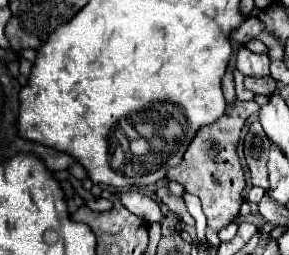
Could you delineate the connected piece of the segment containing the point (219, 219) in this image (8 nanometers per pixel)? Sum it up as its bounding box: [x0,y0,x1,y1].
[166,101,260,231]

